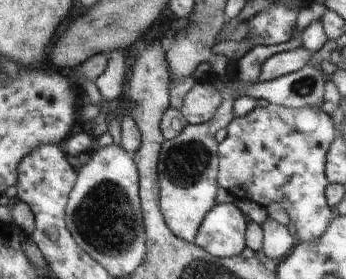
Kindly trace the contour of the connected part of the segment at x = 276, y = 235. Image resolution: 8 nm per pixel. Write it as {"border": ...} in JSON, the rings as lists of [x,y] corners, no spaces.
{"border":[[[267,218],[263,229],[263,254],[271,260],[283,260],[291,254],[297,239],[287,230],[287,226],[279,224],[276,220]]]}

